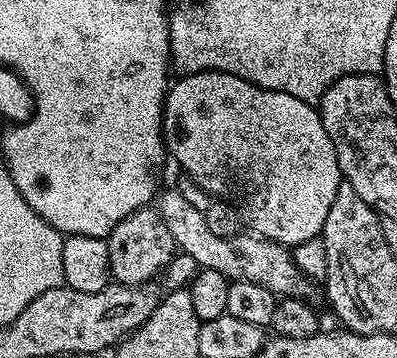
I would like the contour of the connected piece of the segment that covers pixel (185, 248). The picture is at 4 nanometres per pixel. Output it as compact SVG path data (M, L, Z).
M165 189L158 194L157 211L163 217L165 227L169 227L169 235L173 235L176 250L185 255L193 255L200 269L221 271L221 275L225 275L230 282L257 283L279 299L300 297L303 301L316 300L316 282L300 271L295 262L295 254L288 246L278 245L267 237L252 235L247 231L240 231L233 237L213 235L213 231L209 231L209 223L205 223L205 215L200 206L195 206L179 189Z

